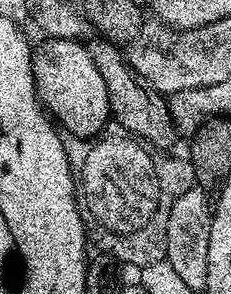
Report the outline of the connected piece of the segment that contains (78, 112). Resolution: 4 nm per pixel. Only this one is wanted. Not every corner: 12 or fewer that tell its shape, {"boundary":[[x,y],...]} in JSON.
{"boundary":[[82,40],[34,46],[35,92],[64,134],[109,125],[105,83]]}

